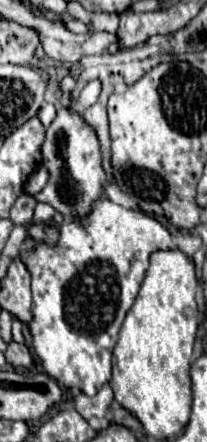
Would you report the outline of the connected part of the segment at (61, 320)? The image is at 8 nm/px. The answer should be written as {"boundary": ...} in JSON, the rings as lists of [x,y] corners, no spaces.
{"boundary":[[[112,200],[96,202],[94,212],[84,220],[66,220],[58,226],[60,240],[54,248],[24,240],[20,250],[20,258],[32,274],[34,318],[28,328],[32,334],[34,354],[42,362],[44,372],[66,388],[80,388],[84,394],[94,396],[112,376],[112,350],[118,342],[122,322],[138,296],[138,286],[142,286],[146,266],[150,266],[150,254],[154,250],[176,250],[176,244],[168,228],[164,228],[156,218],[126,210]]]}

